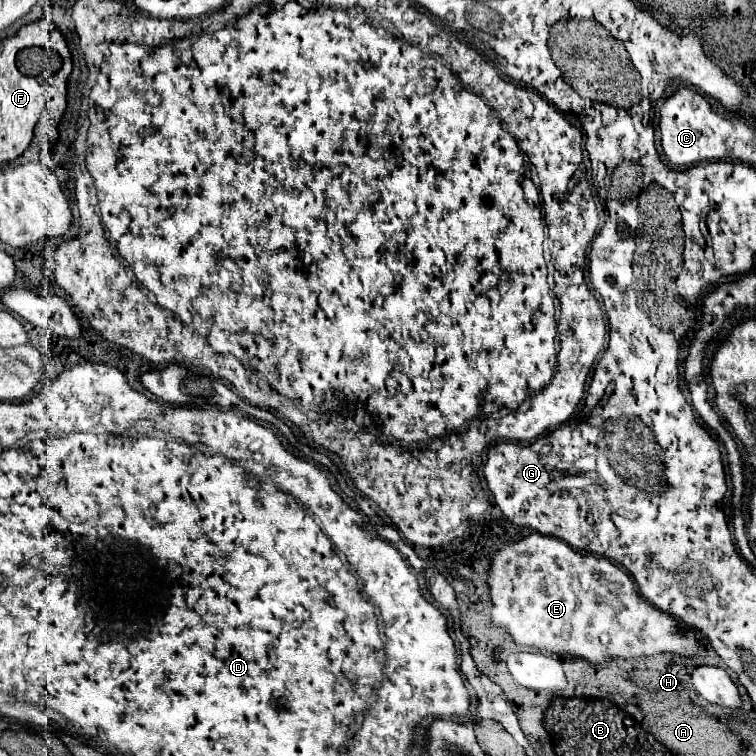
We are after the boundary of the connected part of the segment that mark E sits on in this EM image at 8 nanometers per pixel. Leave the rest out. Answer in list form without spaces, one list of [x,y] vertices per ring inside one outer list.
[[[530,534],[520,542],[508,544],[498,550],[488,572],[490,598],[494,604],[492,620],[494,624],[506,628],[516,644],[542,650],[544,654],[558,654],[560,658],[584,658],[590,662],[592,668],[610,662],[612,656],[634,658],[664,652],[694,656],[702,650],[692,632],[680,632],[678,622],[670,614],[662,612],[660,608],[654,608],[654,604],[638,596],[636,584],[622,568],[596,554],[584,556],[558,538]]]

